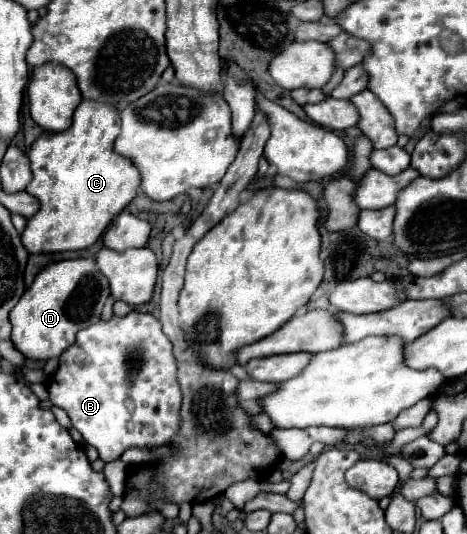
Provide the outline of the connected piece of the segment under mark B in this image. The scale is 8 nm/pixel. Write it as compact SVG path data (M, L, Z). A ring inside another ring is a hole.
M130 312L122 318L118 316L112 316L108 322L102 322L100 324L94 324L86 330L80 330L76 334L76 342L66 348L66 352L60 356L60 366L56 370L56 374L52 376L50 384L48 384L48 392L50 392L50 402L58 408L64 408L66 414L70 416L70 422L72 426L82 434L84 442L94 446L100 454L100 458L104 462L112 462L112 460L118 460L124 450L128 448L144 448L144 450L152 450L152 448L158 448L158 446L166 446L166 444L172 444L172 438L178 434L180 430L180 408L182 408L182 392L180 392L180 386L178 386L178 380L176 380L176 360L174 360L174 354L172 354L172 344L170 340L166 338L166 334L162 332L162 326L160 322L152 316L152 314L142 314L142 312Z

